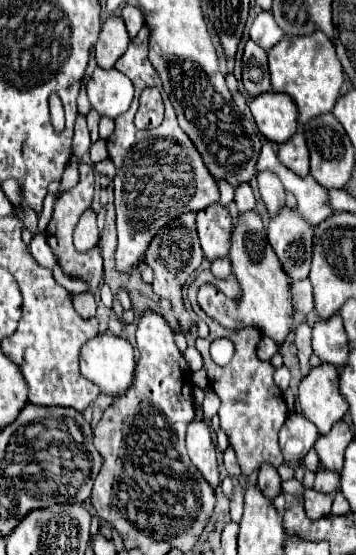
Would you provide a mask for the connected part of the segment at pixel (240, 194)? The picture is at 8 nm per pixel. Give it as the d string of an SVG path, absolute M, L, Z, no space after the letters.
M242 182L242 184L238 184L238 186L234 188L234 202L236 202L236 206L238 206L238 210L240 210L240 212L254 210L256 200L254 200L254 194L252 194L250 184Z

